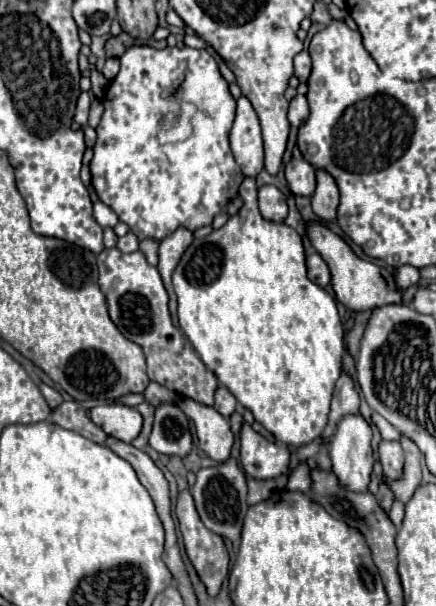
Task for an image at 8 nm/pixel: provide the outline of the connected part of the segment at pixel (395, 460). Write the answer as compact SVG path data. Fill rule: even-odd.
M380 441L378 445L378 457L384 469L384 475L388 479L398 479L402 475L404 467L404 451L398 441Z

